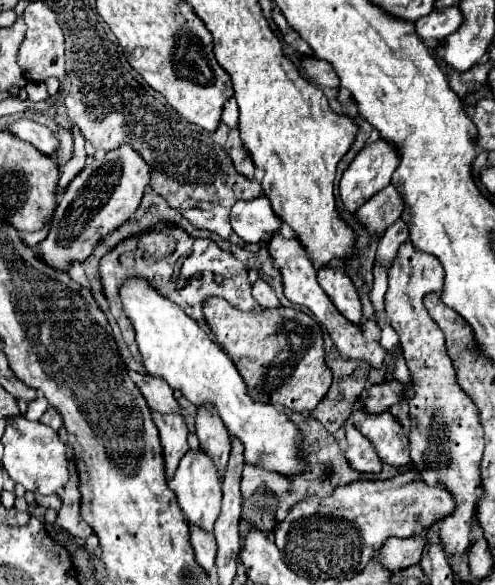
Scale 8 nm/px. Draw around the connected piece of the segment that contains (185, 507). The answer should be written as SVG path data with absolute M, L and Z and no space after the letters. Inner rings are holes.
M190 450L182 458L182 462L180 462L174 478L168 482L168 486L176 494L178 504L182 508L182 512L186 514L188 524L200 526L204 532L212 532L214 522L220 514L220 486L222 486L220 478L216 478L216 468L212 466L212 460L202 450Z

